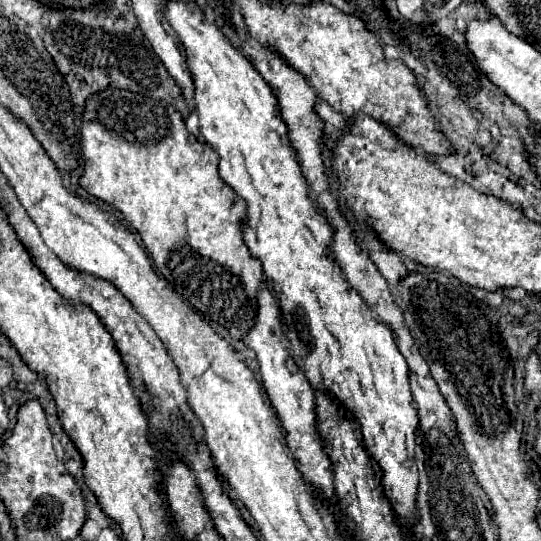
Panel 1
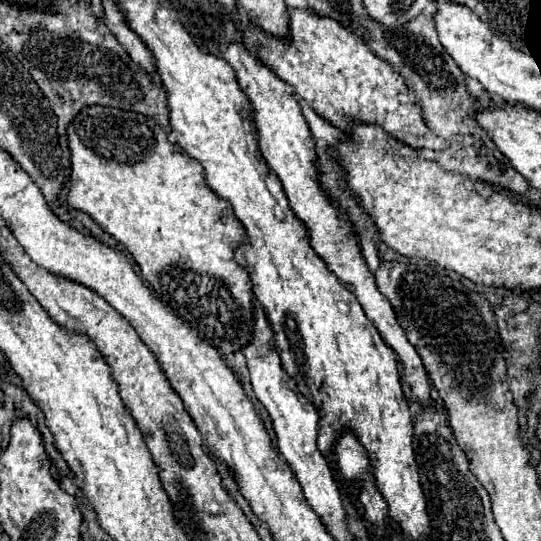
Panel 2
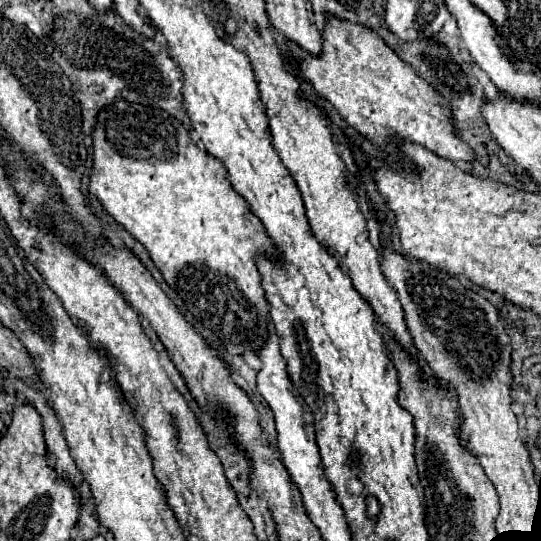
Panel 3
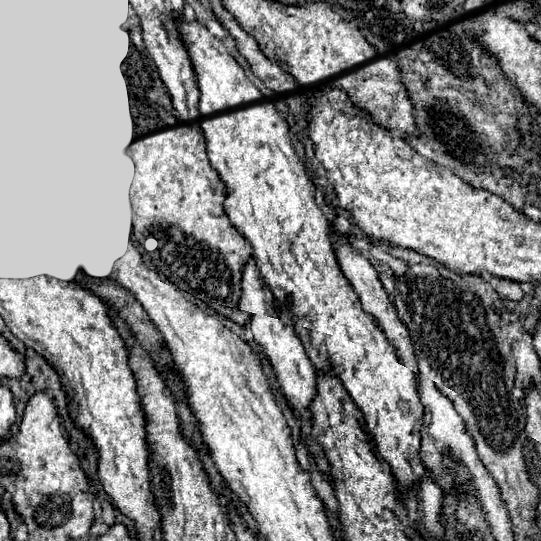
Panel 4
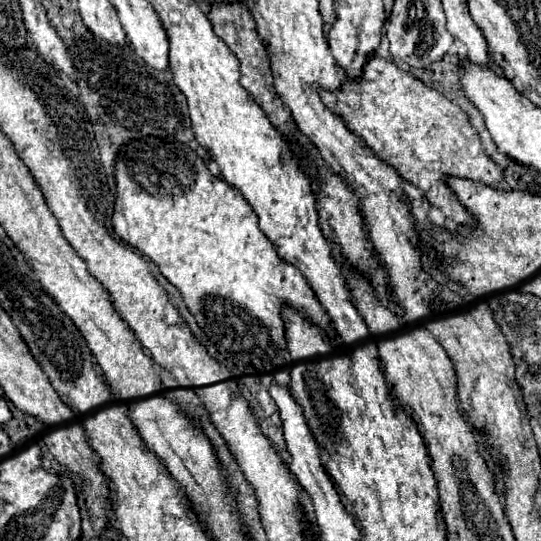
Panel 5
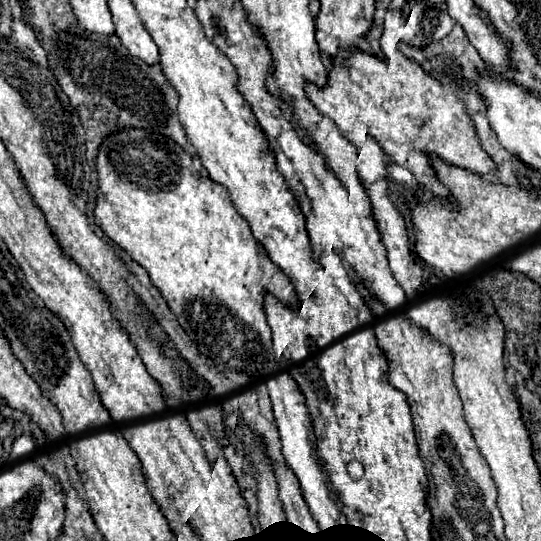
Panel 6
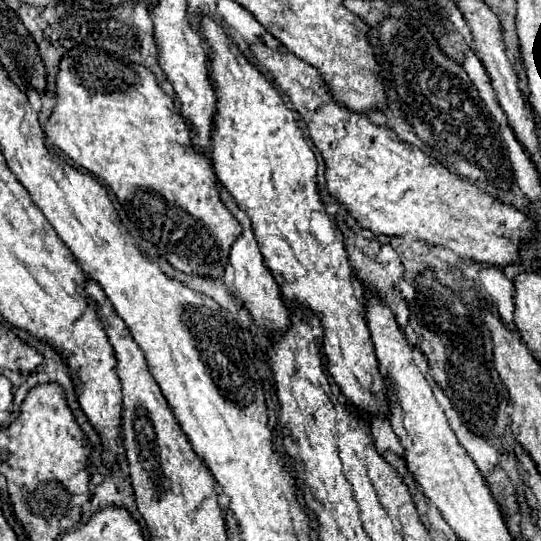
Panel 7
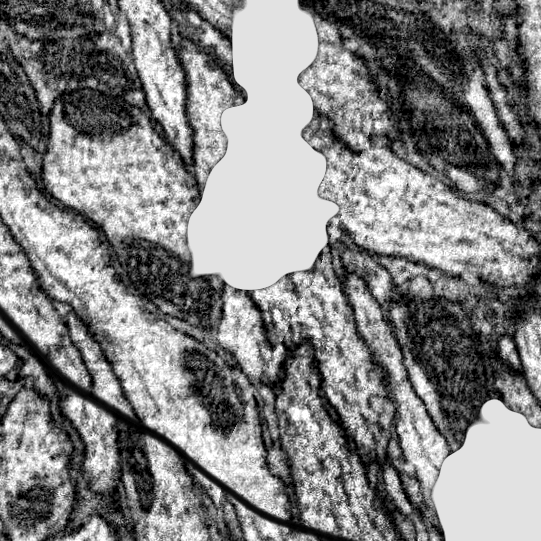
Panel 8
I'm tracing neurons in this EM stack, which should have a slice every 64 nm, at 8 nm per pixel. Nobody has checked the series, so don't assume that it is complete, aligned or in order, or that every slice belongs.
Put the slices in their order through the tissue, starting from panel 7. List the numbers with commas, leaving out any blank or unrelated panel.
7, 8, 4, 1, 2, 3, 6, 5

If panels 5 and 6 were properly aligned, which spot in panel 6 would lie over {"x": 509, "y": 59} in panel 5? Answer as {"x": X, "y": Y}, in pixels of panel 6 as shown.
{"x": 507, "y": 47}

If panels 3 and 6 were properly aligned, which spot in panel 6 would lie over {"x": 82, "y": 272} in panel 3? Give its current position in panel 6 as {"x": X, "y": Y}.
{"x": 85, "y": 297}

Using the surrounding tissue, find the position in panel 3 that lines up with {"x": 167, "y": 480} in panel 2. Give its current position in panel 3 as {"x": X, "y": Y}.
{"x": 168, "y": 472}

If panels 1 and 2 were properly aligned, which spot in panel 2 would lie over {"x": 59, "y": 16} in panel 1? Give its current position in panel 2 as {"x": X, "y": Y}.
{"x": 33, "y": 31}

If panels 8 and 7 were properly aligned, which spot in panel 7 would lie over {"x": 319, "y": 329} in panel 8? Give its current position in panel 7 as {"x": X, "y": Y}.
{"x": 323, "y": 312}

